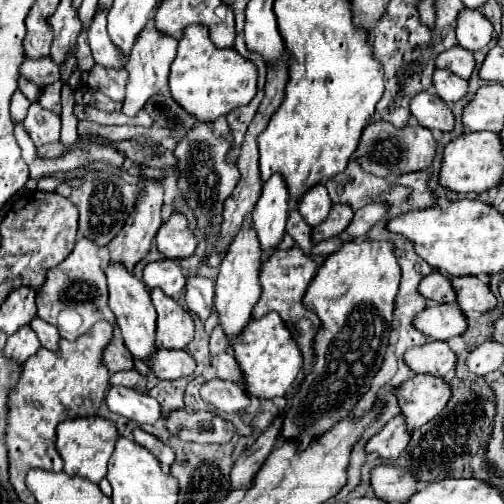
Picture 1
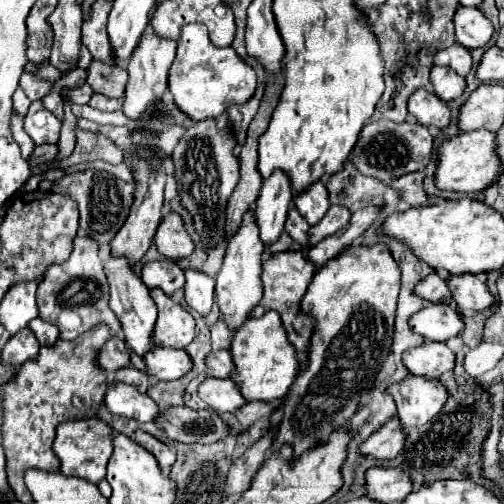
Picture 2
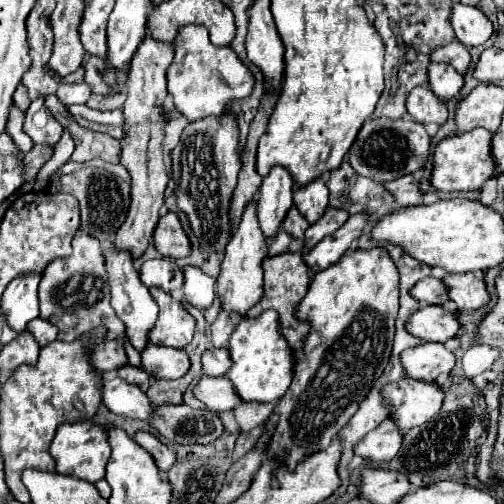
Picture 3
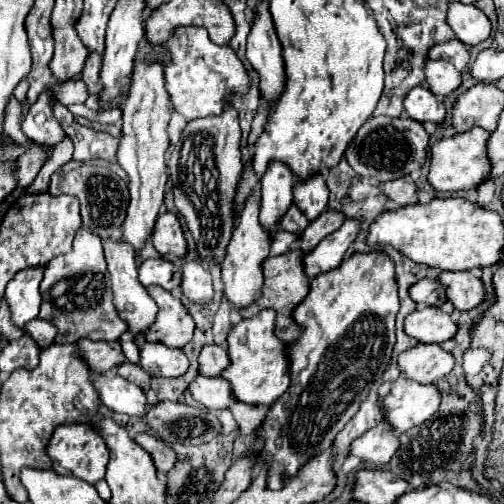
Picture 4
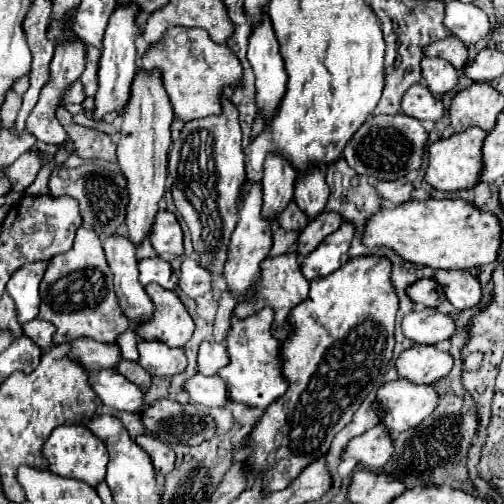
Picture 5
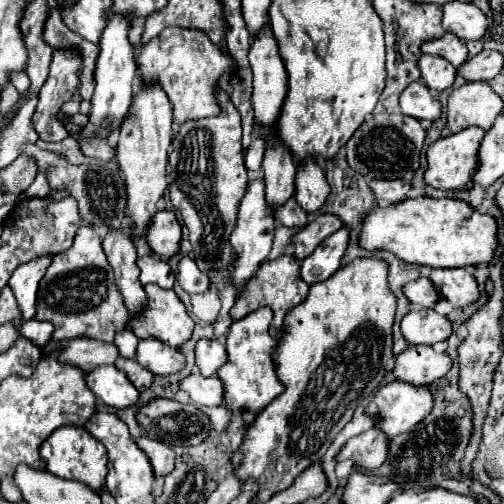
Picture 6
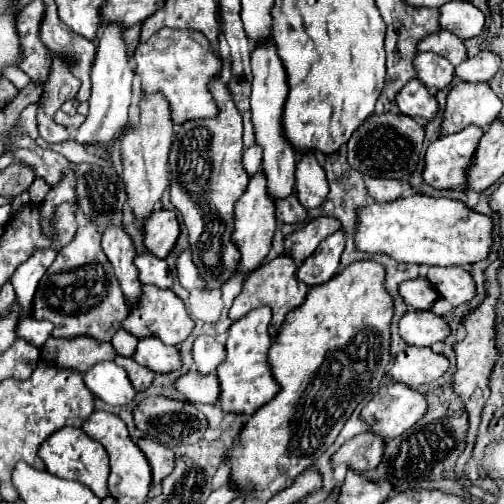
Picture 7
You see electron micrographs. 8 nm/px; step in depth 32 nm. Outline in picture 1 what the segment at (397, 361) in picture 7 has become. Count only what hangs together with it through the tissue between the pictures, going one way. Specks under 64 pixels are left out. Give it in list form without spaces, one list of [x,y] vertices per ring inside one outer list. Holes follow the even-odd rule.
[[[428,342],[420,348],[412,348],[404,354],[404,360],[414,372],[432,376],[444,376],[456,366],[456,354],[448,342]]]

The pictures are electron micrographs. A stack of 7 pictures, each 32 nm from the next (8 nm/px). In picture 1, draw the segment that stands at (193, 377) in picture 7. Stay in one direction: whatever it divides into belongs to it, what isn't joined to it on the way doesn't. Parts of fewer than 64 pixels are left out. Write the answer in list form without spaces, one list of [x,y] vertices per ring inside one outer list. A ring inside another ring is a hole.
[[[210,380],[202,386],[202,398],[216,406],[222,412],[242,412],[250,406],[250,398],[246,394],[246,390],[242,390],[238,384],[228,382],[228,380]]]

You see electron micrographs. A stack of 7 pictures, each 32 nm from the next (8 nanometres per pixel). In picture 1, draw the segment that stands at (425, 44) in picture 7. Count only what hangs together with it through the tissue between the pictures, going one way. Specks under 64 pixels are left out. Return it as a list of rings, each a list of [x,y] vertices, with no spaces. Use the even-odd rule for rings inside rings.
[[[454,46],[454,48],[442,52],[442,54],[436,58],[436,66],[438,66],[438,68],[448,68],[448,70],[454,72],[456,76],[460,76],[460,78],[464,78],[464,80],[470,80],[470,76],[474,74],[476,62],[474,62],[472,52],[464,50],[462,46]]]

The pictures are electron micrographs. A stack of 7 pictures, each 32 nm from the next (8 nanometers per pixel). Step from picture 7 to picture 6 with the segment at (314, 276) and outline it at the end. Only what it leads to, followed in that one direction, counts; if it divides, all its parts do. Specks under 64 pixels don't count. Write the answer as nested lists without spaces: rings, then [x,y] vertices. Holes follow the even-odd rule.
[[[342,226],[338,232],[330,234],[324,242],[320,242],[320,246],[300,264],[302,280],[314,284],[332,276],[342,266],[340,258],[348,248],[348,240],[350,240],[350,232],[348,228]]]

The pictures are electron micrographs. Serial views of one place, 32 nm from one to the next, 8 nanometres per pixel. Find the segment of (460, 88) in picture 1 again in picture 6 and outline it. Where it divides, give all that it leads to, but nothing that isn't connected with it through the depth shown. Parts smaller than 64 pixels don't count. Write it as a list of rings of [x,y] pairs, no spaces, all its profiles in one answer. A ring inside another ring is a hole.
[[[422,54],[418,60],[418,66],[420,66],[422,80],[432,90],[432,94],[444,92],[456,80],[456,68],[452,68],[452,64],[440,56]]]

